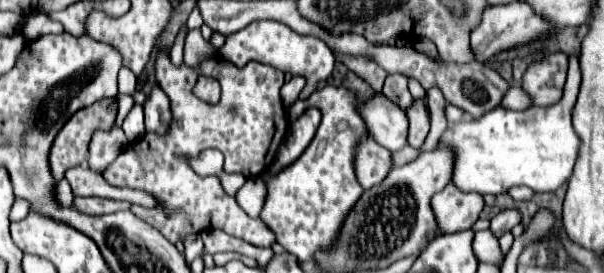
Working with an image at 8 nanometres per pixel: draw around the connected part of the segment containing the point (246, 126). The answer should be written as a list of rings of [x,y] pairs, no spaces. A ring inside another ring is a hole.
[[[159,48],[155,56],[155,78],[171,102],[173,120],[171,128],[167,130],[167,136],[145,132],[145,136],[131,142],[115,158],[115,162],[105,168],[103,178],[111,186],[137,188],[157,198],[155,208],[131,206],[131,212],[153,228],[157,228],[163,236],[167,236],[171,244],[181,242],[189,234],[199,234],[209,226],[221,228],[227,234],[237,236],[255,246],[269,248],[275,242],[271,230],[267,230],[267,226],[259,218],[253,220],[243,214],[235,200],[225,194],[219,178],[197,176],[187,166],[187,162],[181,160],[181,154],[195,156],[195,152],[201,152],[205,148],[217,148],[225,154],[223,170],[227,174],[241,172],[243,176],[257,176],[259,168],[263,172],[265,158],[269,166],[287,132],[287,114],[279,96],[279,90],[283,86],[283,72],[261,62],[249,62],[243,68],[237,68],[235,64],[223,58],[203,60],[199,68],[191,68],[185,62],[175,66],[169,58],[169,52]],[[199,74],[219,80],[221,100],[217,104],[205,104],[191,94],[191,88],[195,86]],[[275,132],[277,144],[275,150],[271,150]]]

